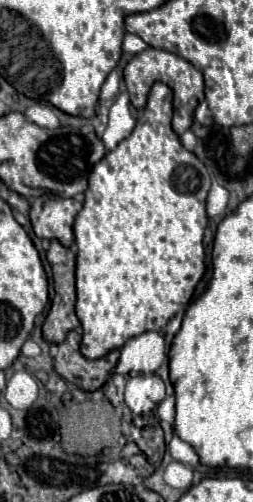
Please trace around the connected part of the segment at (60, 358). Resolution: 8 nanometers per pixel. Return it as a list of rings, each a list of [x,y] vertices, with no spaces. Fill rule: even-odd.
[[[75,330],[69,332],[65,342],[59,346],[59,354],[55,356],[55,370],[67,382],[73,382],[83,390],[97,390],[105,384],[107,372],[115,368],[119,352],[115,350],[111,354],[111,360],[107,358],[87,360],[81,356],[79,344],[81,344],[81,336]]]

